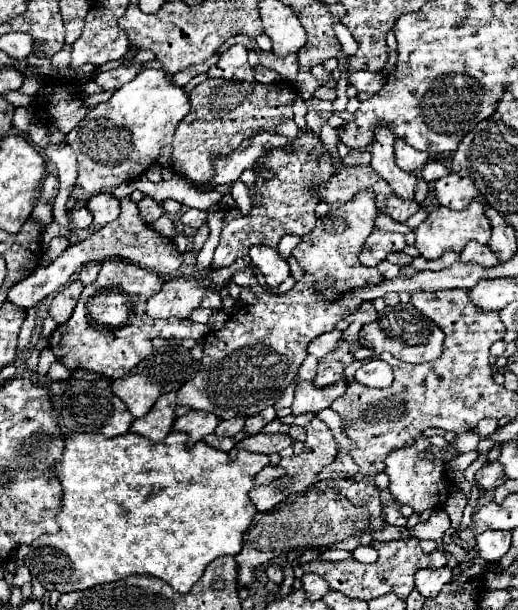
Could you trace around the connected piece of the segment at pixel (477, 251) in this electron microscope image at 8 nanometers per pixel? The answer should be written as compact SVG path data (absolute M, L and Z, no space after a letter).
M470 242L462 252L460 252L460 262L472 262L480 266L494 266L498 262L496 254L478 242Z

